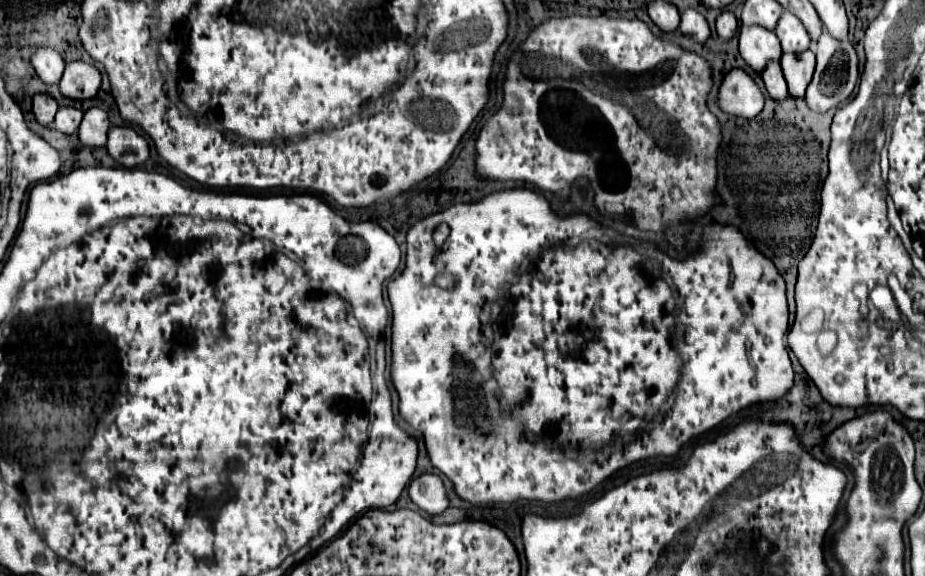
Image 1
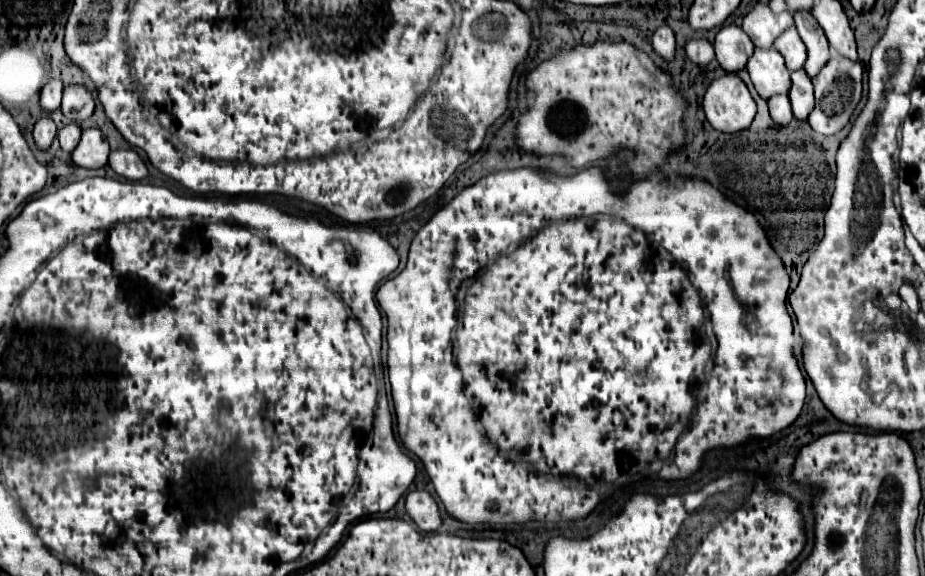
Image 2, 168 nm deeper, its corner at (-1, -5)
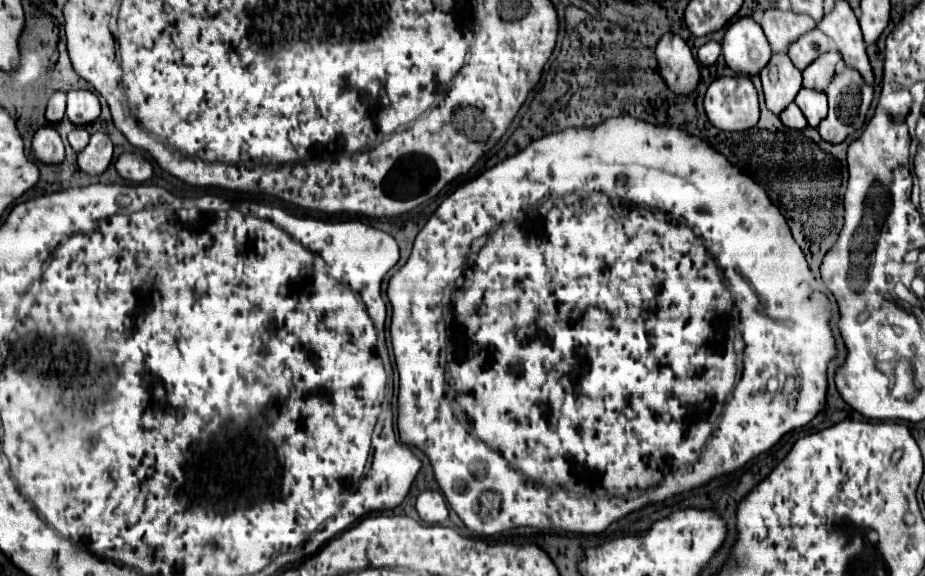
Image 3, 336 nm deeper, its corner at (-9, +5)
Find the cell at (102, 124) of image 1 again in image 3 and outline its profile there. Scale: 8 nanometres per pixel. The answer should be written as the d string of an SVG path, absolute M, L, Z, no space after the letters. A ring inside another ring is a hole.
M94 132L88 146L78 154L78 166L88 174L100 174L112 162L114 144L104 132Z

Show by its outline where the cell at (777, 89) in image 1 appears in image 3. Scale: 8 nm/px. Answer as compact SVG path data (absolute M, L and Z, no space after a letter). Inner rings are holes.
M792 102L788 104L788 108L784 108L784 112L780 114L780 120L788 126L788 128L796 128L796 130L802 130L808 122L806 122L806 116L802 114L802 110Z

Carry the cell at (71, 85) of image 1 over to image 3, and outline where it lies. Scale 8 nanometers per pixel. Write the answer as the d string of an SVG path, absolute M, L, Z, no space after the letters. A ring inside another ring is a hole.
M70 90L68 92L68 108L66 116L76 126L86 126L100 116L100 102L98 96L90 90Z

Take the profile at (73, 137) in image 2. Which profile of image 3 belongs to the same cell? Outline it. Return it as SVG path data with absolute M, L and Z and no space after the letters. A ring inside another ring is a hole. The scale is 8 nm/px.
M74 128L70 134L68 134L68 142L70 142L70 146L76 150L76 152L80 152L86 144L88 144L88 140L90 140L90 134L88 134L88 130L86 128Z

